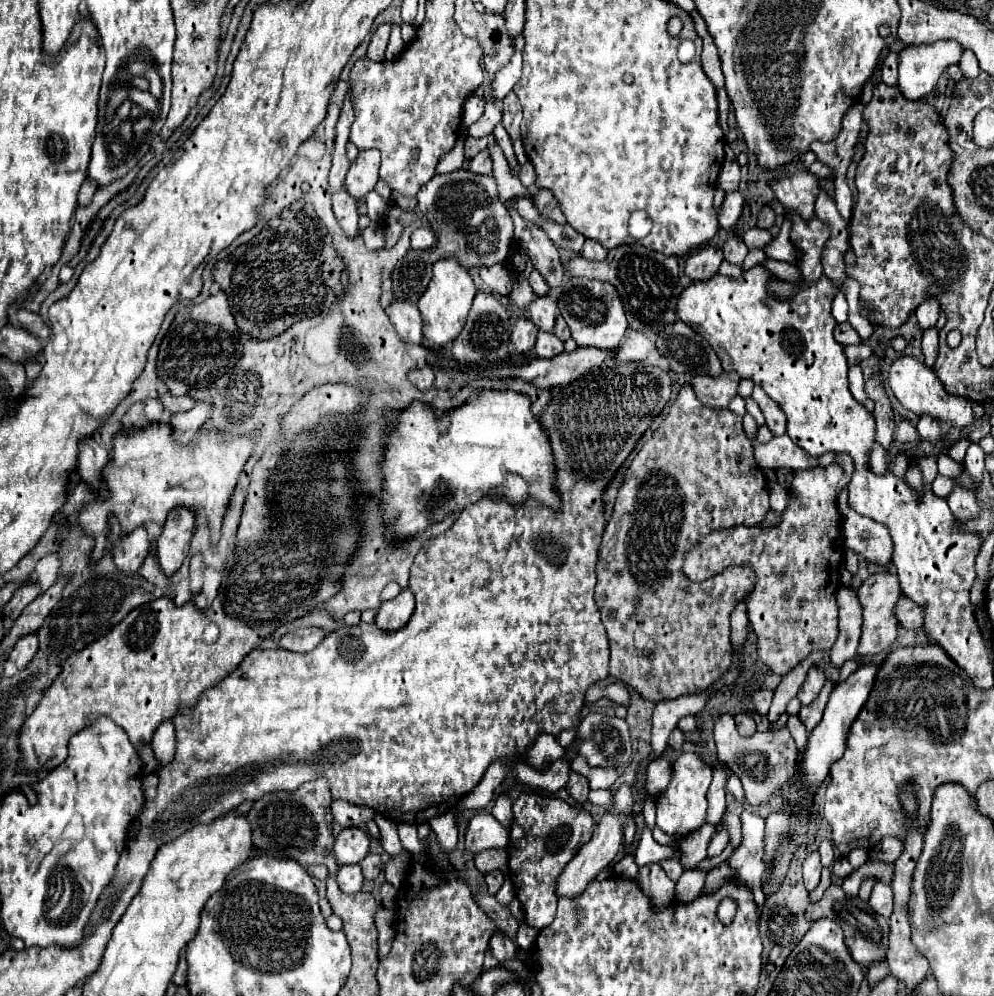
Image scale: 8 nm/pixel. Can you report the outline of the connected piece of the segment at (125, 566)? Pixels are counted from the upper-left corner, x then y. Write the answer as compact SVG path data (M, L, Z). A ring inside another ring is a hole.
M111 519L111 543L113 543L113 561L123 575L135 575L141 569L147 555L151 555L151 541L143 527L135 529L127 537L119 537L119 525Z

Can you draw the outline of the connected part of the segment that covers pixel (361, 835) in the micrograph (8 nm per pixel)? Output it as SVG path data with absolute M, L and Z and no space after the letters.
M357 827L343 829L335 839L335 857L341 865L359 863L369 851L369 835Z

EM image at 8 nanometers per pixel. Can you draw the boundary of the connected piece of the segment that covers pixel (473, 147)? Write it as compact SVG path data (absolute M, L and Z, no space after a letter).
M487 135L487 137L481 137L481 139L467 137L467 141L465 141L465 157L473 157L479 151L489 149L489 145L493 145L493 143L495 143L495 137L493 135Z

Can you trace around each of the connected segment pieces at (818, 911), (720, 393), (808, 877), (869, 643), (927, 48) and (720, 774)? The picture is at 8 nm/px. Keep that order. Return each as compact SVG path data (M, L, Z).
M831 885L823 899L817 903L811 903L807 907L807 921L813 923L817 919L833 919L841 925L841 929L845 931L845 943L851 949L851 957L863 965L865 969L871 969L873 965L885 961L885 953L889 947L889 923L885 921L885 917L881 917L879 913L875 913L865 901L861 901L859 897L845 897L845 893L841 891L839 885Z
M735 371L721 373L717 379L707 375L697 375L691 379L695 395L711 409L725 409L733 397L737 397L739 375Z
M813 851L805 861L803 861L803 879L807 891L813 891L819 885L821 877L821 863L819 863L819 853Z
M891 569L891 571L879 571L869 575L869 579L859 587L857 595L863 607L863 633L859 643L859 655L867 657L867 655L889 651L893 641L897 639L897 629L899 629L899 621L895 619L895 603L901 599L901 589L895 571Z
M937 41L931 45L909 45L899 55L899 89L915 101L935 87L949 65L957 65L963 47L957 41Z
M713 768L713 778L709 791L707 791L707 819L705 823L717 825L721 821L721 815L725 811L725 783L727 783L727 773L721 768Z

